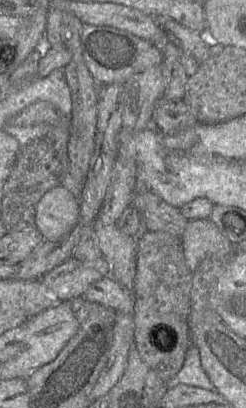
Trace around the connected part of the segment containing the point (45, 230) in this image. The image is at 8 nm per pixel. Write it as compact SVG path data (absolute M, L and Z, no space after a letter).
M61 184L47 191L37 204L35 225L45 241L64 239L76 226L78 199Z

